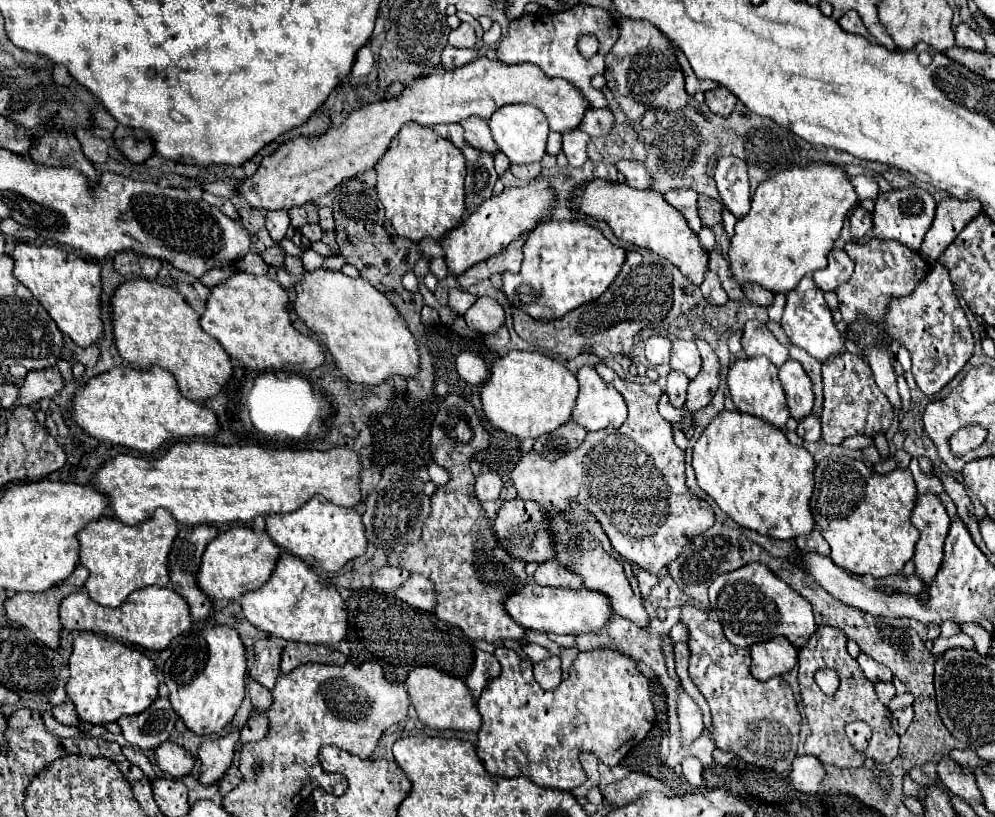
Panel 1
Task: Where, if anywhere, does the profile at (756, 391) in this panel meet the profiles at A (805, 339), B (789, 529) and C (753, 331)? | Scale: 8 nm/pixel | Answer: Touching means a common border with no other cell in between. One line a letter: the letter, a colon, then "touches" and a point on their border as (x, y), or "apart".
A: apart
B: touches (760, 417)
C: touches (764, 356)

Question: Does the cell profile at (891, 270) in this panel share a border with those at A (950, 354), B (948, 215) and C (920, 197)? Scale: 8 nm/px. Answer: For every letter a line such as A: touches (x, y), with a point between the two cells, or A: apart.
A: touches (891, 300)
B: touches (925, 258)
C: touches (897, 241)

